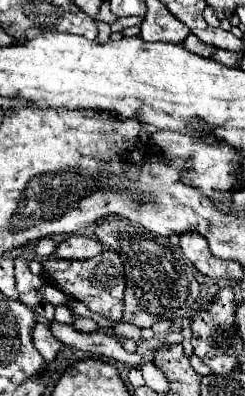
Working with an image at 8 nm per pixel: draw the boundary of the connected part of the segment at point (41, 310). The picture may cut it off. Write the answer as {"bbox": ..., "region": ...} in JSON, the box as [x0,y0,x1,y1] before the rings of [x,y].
{"bbox":[19,290,53,322],"region":[[[31,290],[27,294],[21,294],[19,296],[19,302],[25,304],[25,306],[29,306],[41,320],[53,322],[53,306],[49,302],[45,302],[35,290]]]}

